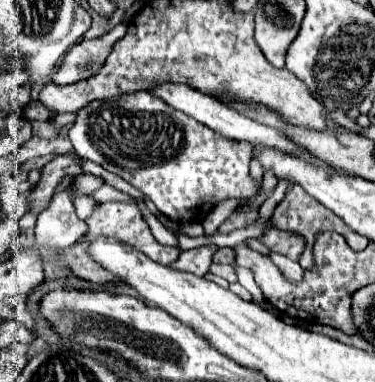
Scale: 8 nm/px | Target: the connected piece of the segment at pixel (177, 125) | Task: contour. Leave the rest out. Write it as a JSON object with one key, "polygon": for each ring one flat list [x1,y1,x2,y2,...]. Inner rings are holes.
{"polygon":[[147,91,123,93,121,97,109,97,105,101,91,101,75,113,73,127,69,129,69,139,79,157,87,157,113,175,119,175,121,179,143,191,163,215,181,223,203,221,203,217,219,201,229,197,253,197,261,187,261,183,255,185,249,177,251,147,247,143,239,143,213,133,209,127,165,105,161,99,153,97]]}

